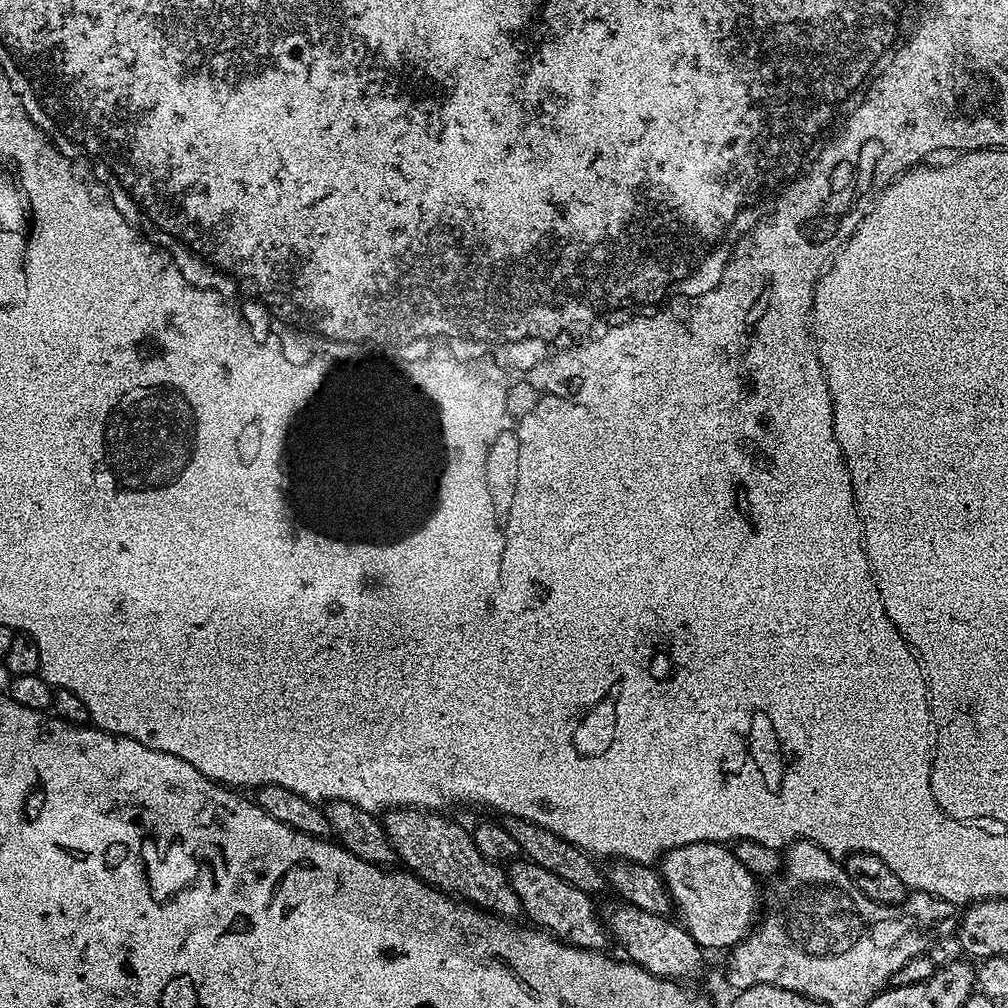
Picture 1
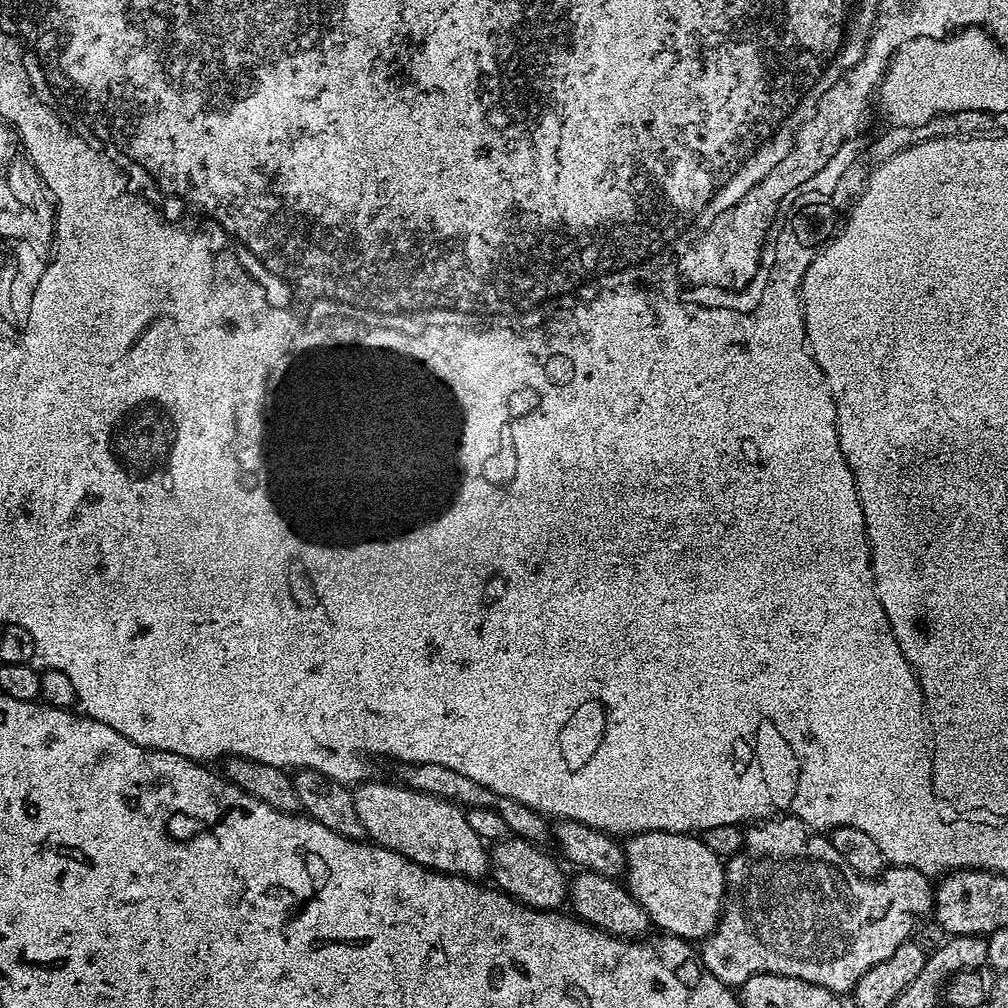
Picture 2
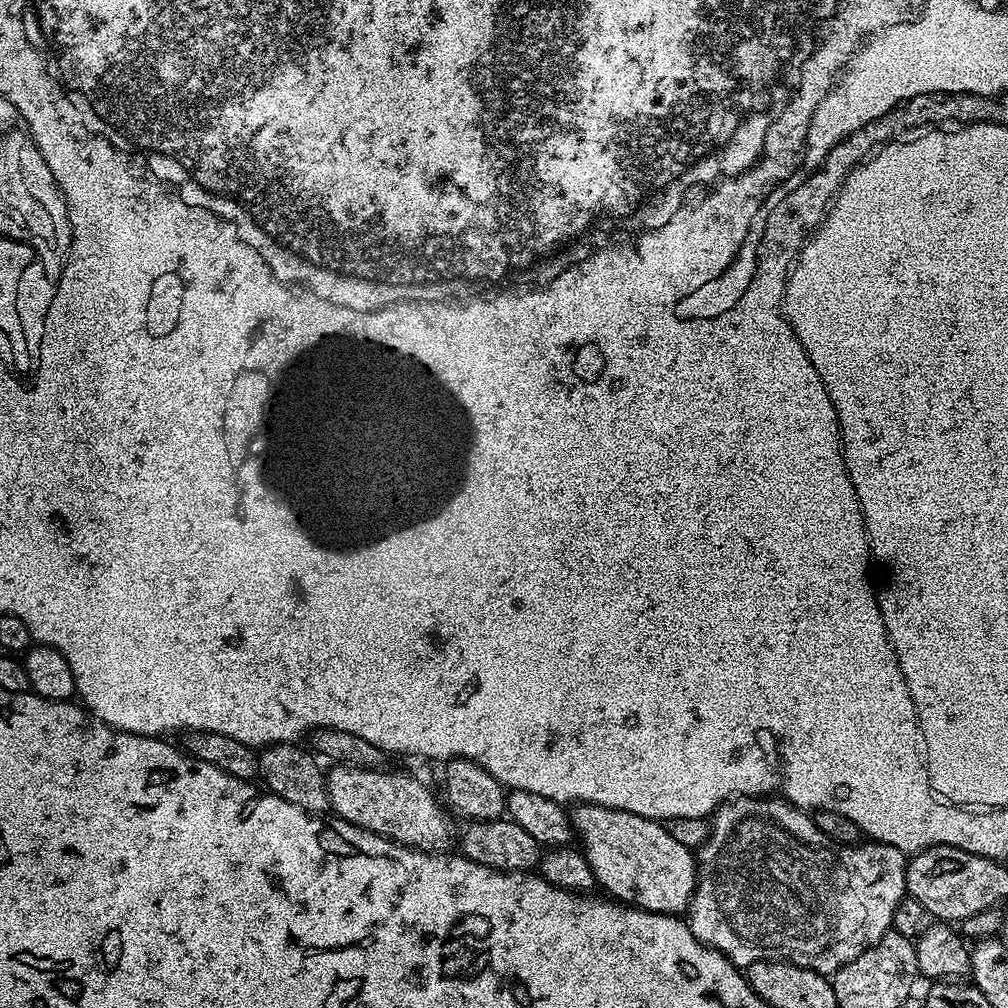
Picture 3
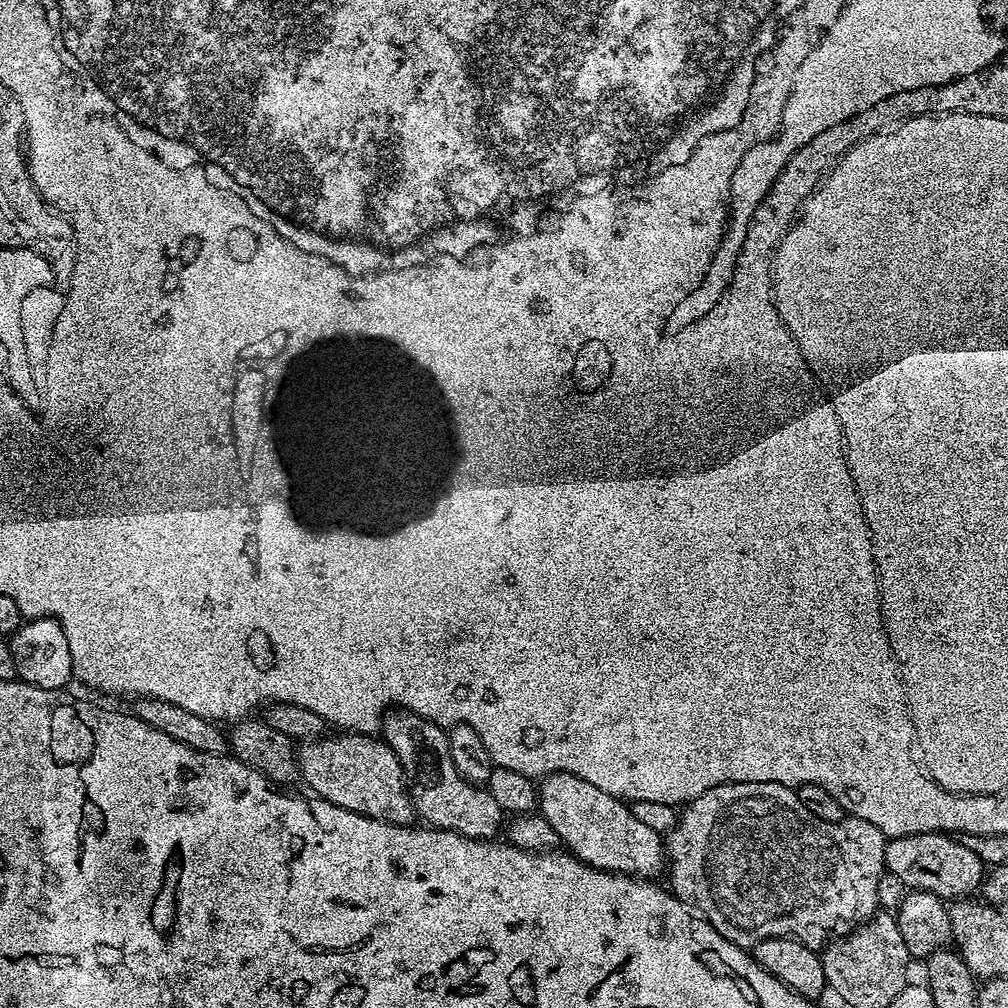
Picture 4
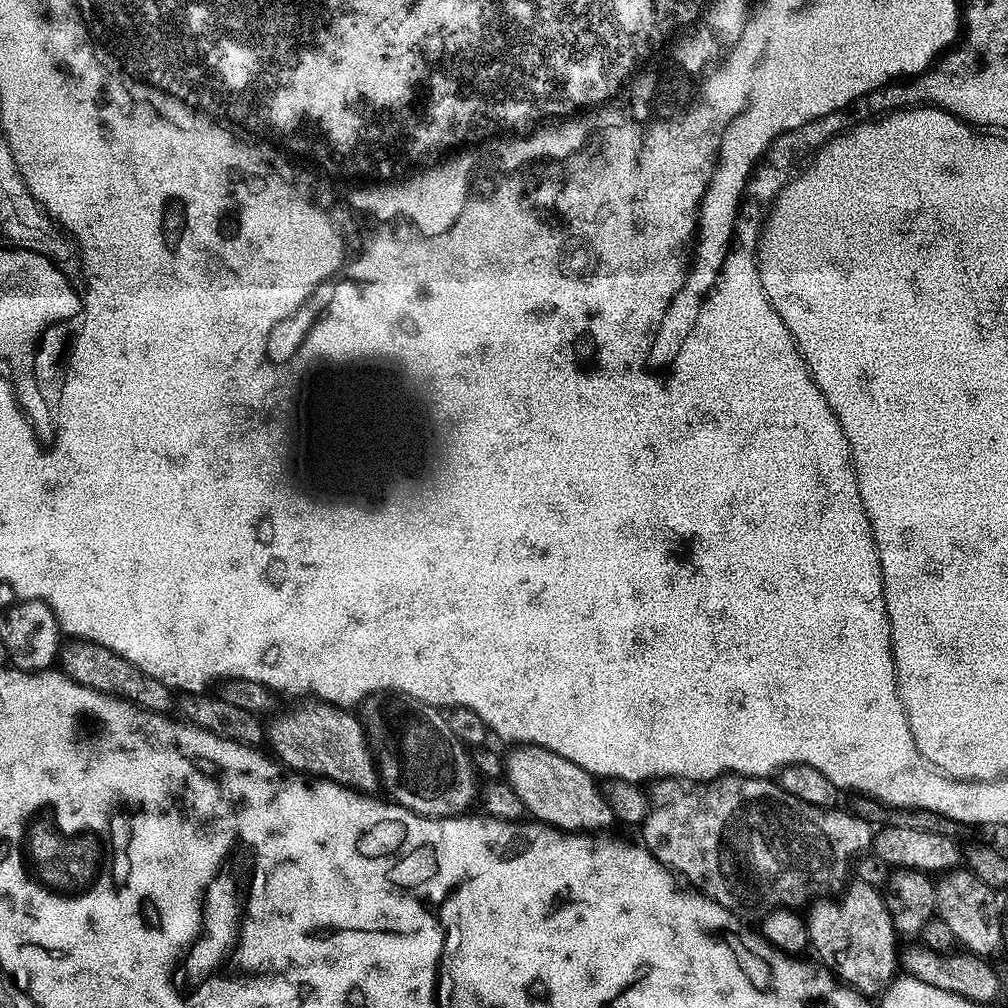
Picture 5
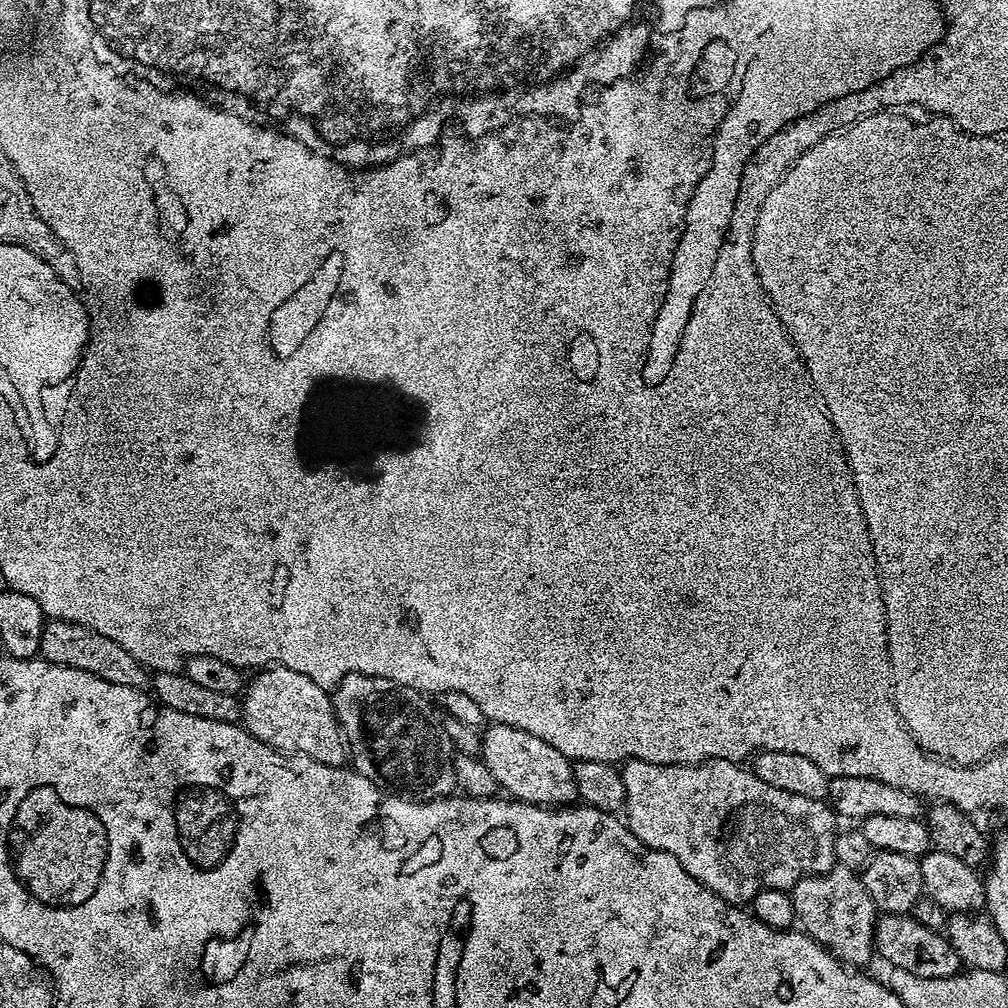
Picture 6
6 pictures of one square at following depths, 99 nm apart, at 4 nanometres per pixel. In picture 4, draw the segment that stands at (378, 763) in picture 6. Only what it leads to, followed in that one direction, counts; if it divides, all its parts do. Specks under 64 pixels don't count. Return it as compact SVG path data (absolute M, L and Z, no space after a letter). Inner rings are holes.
M407 710L389 711L382 720L382 739L392 747L404 768L415 815L441 832L457 832L468 840L492 840L499 828L501 831L506 814L487 790L477 790L459 776L451 761L448 735L433 720Z

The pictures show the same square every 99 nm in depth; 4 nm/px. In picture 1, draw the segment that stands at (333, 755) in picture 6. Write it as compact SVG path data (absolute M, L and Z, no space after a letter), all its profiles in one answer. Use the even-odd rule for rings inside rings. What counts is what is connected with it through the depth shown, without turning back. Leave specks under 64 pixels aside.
M393 808L382 823L403 867L421 880L494 916L516 918L521 915L518 894L508 881L508 873L499 863L483 856L473 840L473 833L447 820L447 815L423 808Z

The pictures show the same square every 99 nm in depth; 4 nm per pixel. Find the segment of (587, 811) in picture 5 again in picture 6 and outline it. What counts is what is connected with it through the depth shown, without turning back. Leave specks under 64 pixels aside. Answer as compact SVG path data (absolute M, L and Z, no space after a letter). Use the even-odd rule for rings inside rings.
M489 723L482 732L482 759L511 799L545 806L568 806L577 799L573 761L554 750L550 742L542 742L538 734L514 726Z

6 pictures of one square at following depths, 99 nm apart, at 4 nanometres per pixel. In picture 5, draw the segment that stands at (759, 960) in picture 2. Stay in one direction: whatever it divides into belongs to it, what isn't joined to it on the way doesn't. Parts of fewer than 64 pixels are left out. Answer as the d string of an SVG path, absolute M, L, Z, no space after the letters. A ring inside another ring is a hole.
M725 774L717 776L714 780L703 782L673 780L671 778L657 780L650 788L650 807L648 809L648 816L642 825L642 831L644 831L642 844L643 847L647 848L650 855L658 858L658 862L662 862L668 867L669 872L680 878L685 876L692 883L689 885L695 891L721 904L723 908L733 912L737 918L745 918L744 916L762 918L767 912L774 911L775 908L800 910L809 902L828 898L833 894L843 893L846 885L849 883L850 877L853 875L854 865L857 863L858 858L864 856L872 847L874 828L871 828L860 816L851 816L848 812L838 811L835 807L820 808L818 805L808 805L802 798L796 798L794 795L788 794L786 790L780 788L779 783L759 776Z

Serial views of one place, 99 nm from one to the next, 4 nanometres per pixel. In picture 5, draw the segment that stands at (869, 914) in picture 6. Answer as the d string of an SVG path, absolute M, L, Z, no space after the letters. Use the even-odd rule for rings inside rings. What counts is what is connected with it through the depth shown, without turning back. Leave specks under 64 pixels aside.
M859 882L849 883L839 898L815 901L807 909L806 923L811 951L820 955L819 963L841 984L862 996L876 998L896 979L898 933L886 910L881 889Z

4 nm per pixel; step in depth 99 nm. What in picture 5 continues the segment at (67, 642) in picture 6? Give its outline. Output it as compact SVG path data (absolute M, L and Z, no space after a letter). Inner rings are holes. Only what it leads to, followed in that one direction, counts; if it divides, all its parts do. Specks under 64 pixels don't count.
M68 642L63 645L58 657L59 667L68 679L86 686L90 690L98 690L107 696L117 696L119 700L129 700L131 704L137 704L145 708L147 712L171 713L173 689L168 688L158 678L148 676L138 666L126 662L118 654L106 650L97 644L87 642Z

